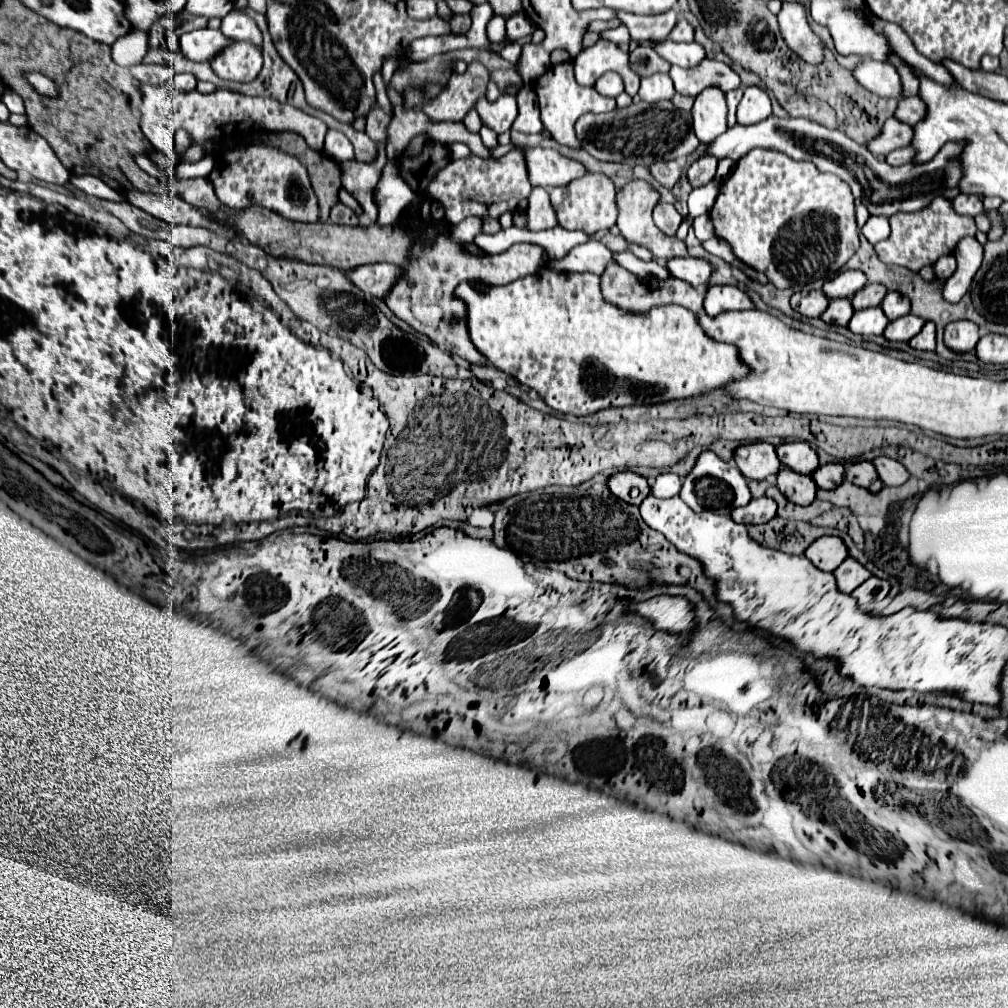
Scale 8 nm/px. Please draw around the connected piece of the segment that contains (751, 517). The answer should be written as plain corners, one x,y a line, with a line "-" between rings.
772,498
750,500
746,506
732,510
732,520
738,524
764,524
776,516
776,502

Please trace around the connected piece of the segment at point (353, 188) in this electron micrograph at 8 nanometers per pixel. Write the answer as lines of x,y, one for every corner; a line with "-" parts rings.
378,144
378,158
372,164
364,164
358,160
348,160
348,162
340,162
342,168
342,186
356,198
360,200
360,206
364,210
364,214
376,222
378,210
376,204
368,198
374,192
374,186
378,184
380,176
382,176
382,168
388,162
386,160
386,152
384,152
384,144

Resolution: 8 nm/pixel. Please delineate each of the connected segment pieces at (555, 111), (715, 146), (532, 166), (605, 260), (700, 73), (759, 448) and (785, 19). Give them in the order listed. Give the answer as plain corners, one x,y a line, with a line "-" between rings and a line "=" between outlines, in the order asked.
562,62
552,66
546,74
542,74
536,82
536,94
538,94
538,104
542,110
542,124
544,128
550,132
550,136
570,148
582,148
580,140
576,138
574,132
574,124
580,116
584,114
600,114
600,112
610,112
616,108
616,100
614,98
606,98
596,94
594,88
584,88
574,80
574,70
572,70
572,62
=
768,116
766,120
750,126
736,124
734,128
728,128
720,138
708,144
704,156
714,156
718,160
732,158
740,160
748,150
752,148
766,148
766,150
778,150
790,156
792,160
810,160
816,166
820,166
822,172
830,172
840,176
850,188
856,200
860,200
870,214
882,214
892,216
896,212
918,212
924,206
932,202
932,198
948,194
958,188
960,180
960,164
958,154
960,146
954,142
948,142
930,162
922,166
904,164
900,168
892,168
886,162
878,160
874,154
870,154
864,146
842,134
840,130
832,130
826,126
820,126
818,122
812,122
808,118
776,118
=
518,146
524,152
528,178
532,186
542,186
546,190
556,186
566,186
574,178
584,176
588,170
562,154
558,154
552,148
530,148
530,146
=
590,240
590,242
582,244
582,246
576,246
562,260
549,258
546,266
550,266
555,270
567,270
569,272
594,272
594,274
600,276
610,262
612,262
612,252
608,252
602,246
602,242
=
704,60
700,66
694,66
694,70
684,70
680,66
670,68
670,78
674,82
674,88
682,96
696,96
700,90
708,86
716,86
724,92
730,92
740,86
738,74
724,62
718,60
=
768,442
744,444
734,450
734,460
738,470
750,480
762,480
780,470
780,460
776,450
=
784,2
778,14
780,32
786,46
796,52
796,56
808,64
822,64
824,62
824,44
822,40
810,30
806,22
804,4
800,2

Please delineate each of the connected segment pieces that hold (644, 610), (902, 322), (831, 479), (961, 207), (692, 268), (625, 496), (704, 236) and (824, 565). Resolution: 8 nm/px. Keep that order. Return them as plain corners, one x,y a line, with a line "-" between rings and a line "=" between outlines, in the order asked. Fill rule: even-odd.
656,596
630,608
648,618
656,630
668,630
672,634
678,634
678,632
690,632
696,626
692,604
686,598
=
906,314
902,318
892,320
886,330
884,330
884,338
886,340
896,340
896,342
908,342
912,336
916,336
924,326
924,320
914,316
914,314
=
824,464
824,466
818,466
812,474
812,480
816,482
818,488
824,488
824,490
834,490
842,480
844,480
844,466
842,464
=
960,194
952,200
952,208
960,214
966,214
966,216
978,216
978,214
984,214
984,208
982,208
982,200
978,196
966,196
966,194
=
672,258
668,260
666,268
672,278
684,280
694,288
704,286
714,270
706,260
700,260
700,258
=
618,472
618,474
610,476
608,488
616,498
620,498
624,502
630,502
630,504
636,504
636,506
650,494
650,486
648,486
646,478
636,474
636,472
-
634,486
640,490
638,498
630,498
630,488
634,488
=
698,216
698,218
694,218
692,228
694,228
696,238
698,238
700,242
706,242
706,240
714,238
714,226
712,226
712,220
710,220
708,216
=
822,536
820,540
812,542
812,546
808,546
804,556
822,572
834,572
848,558
848,550
840,538

